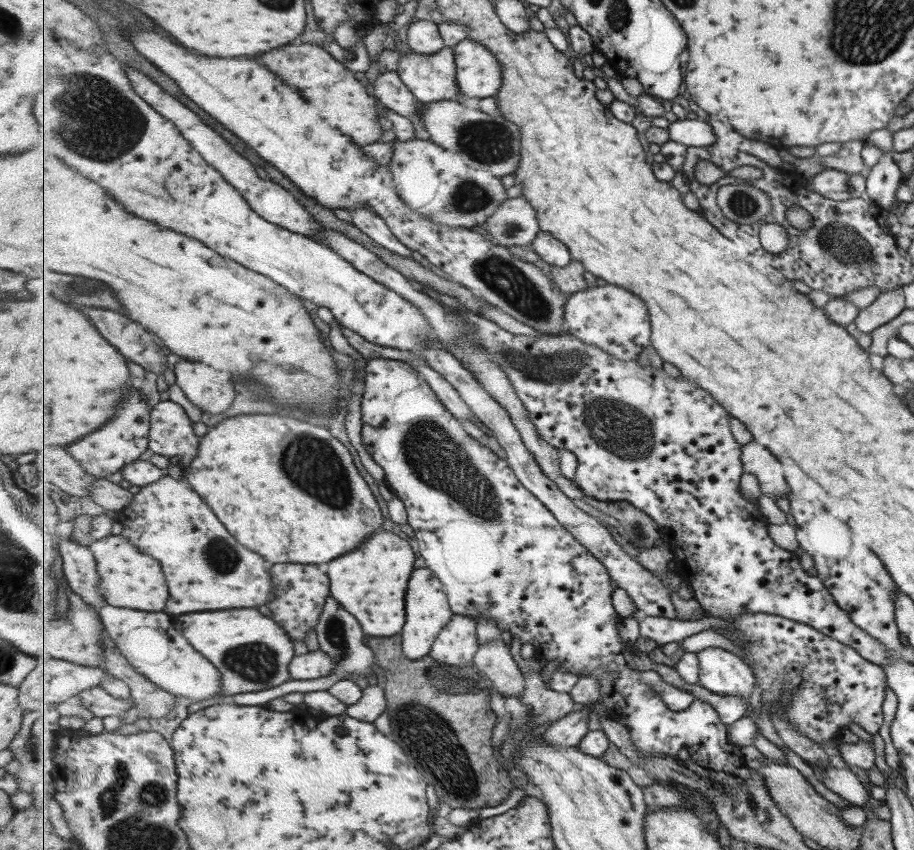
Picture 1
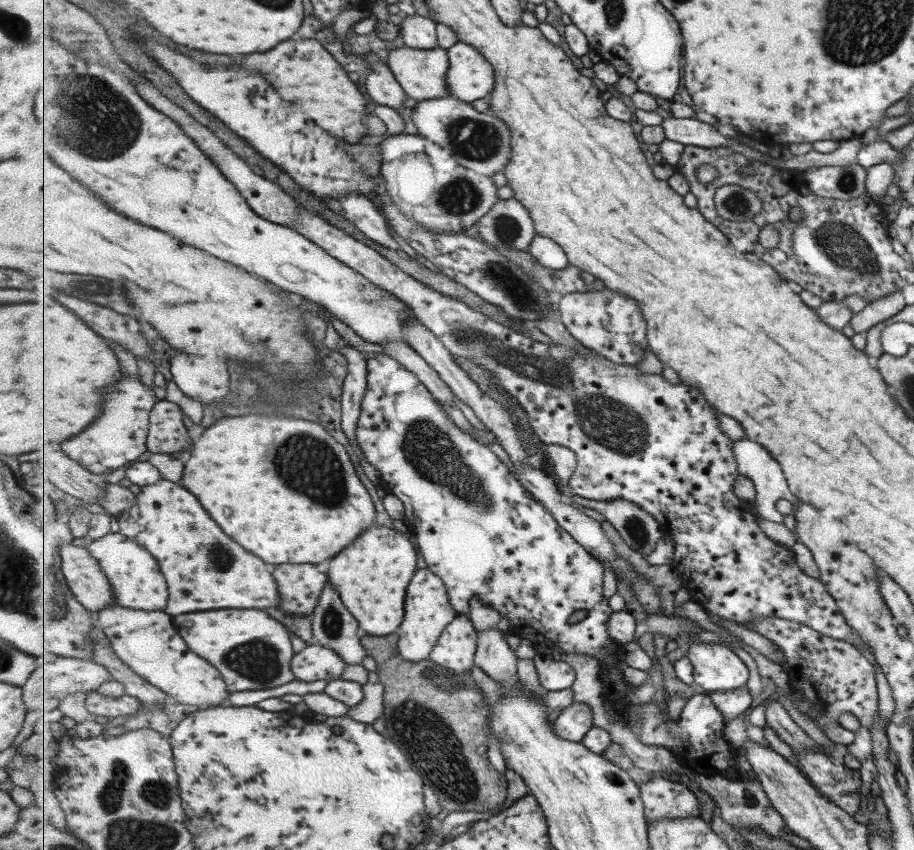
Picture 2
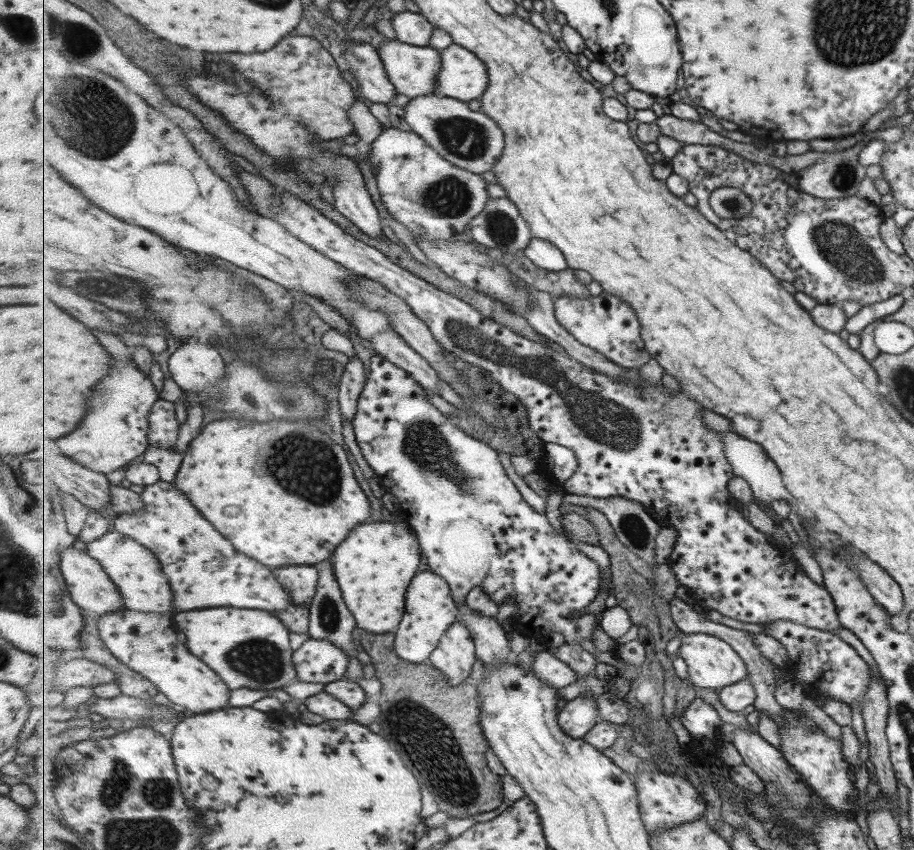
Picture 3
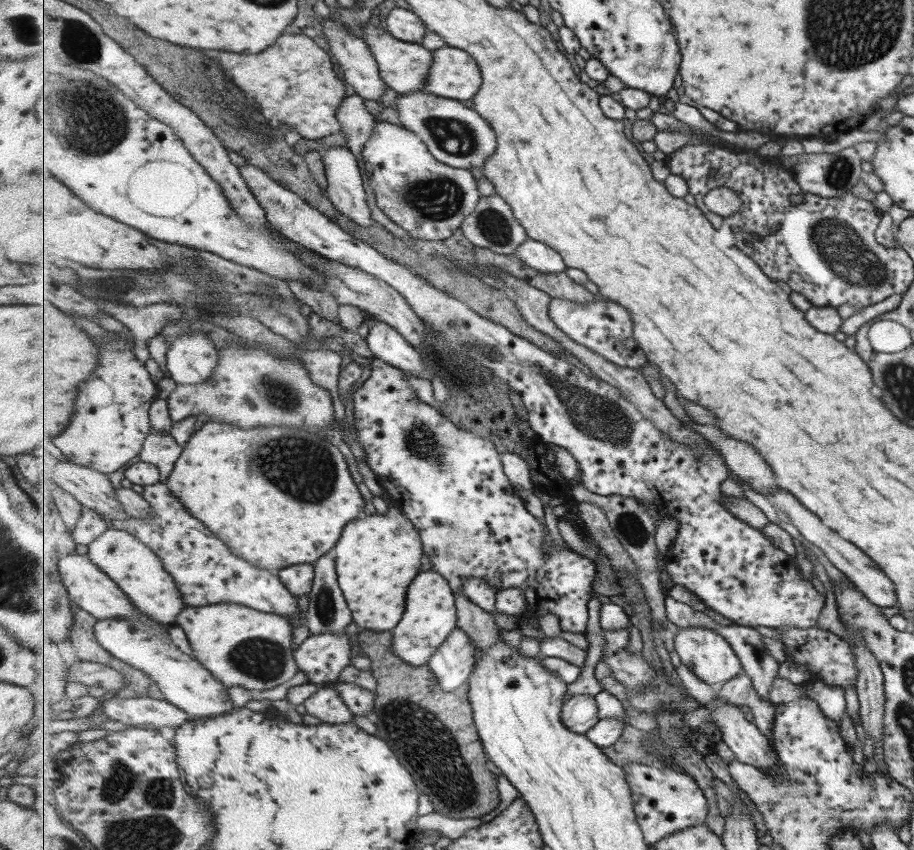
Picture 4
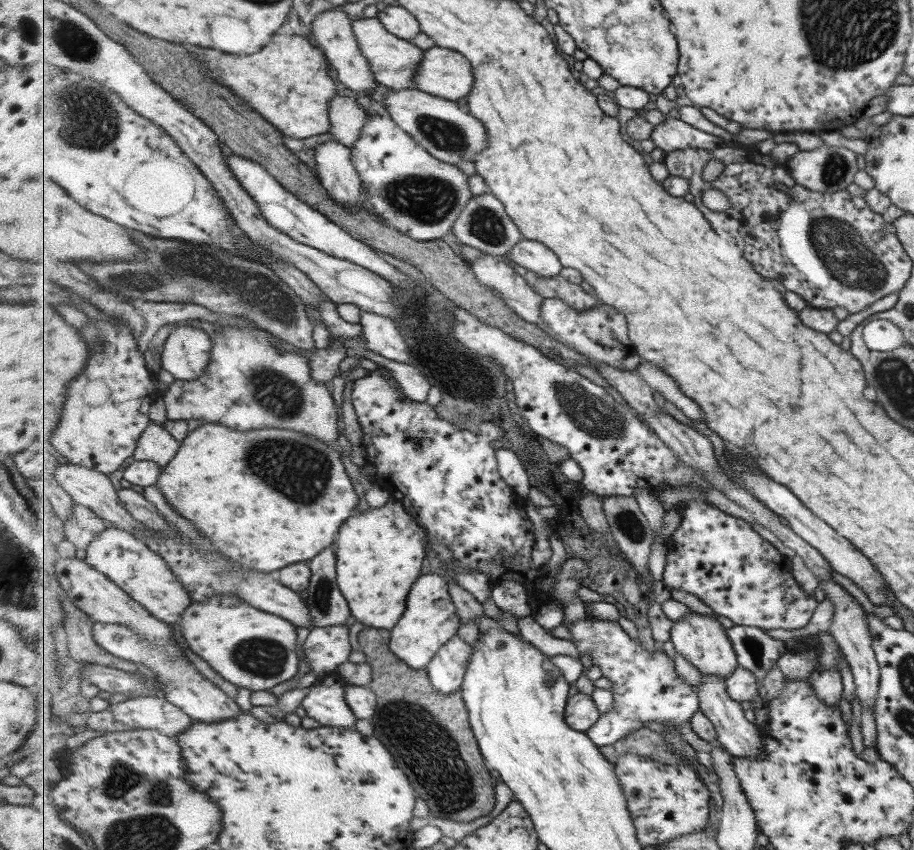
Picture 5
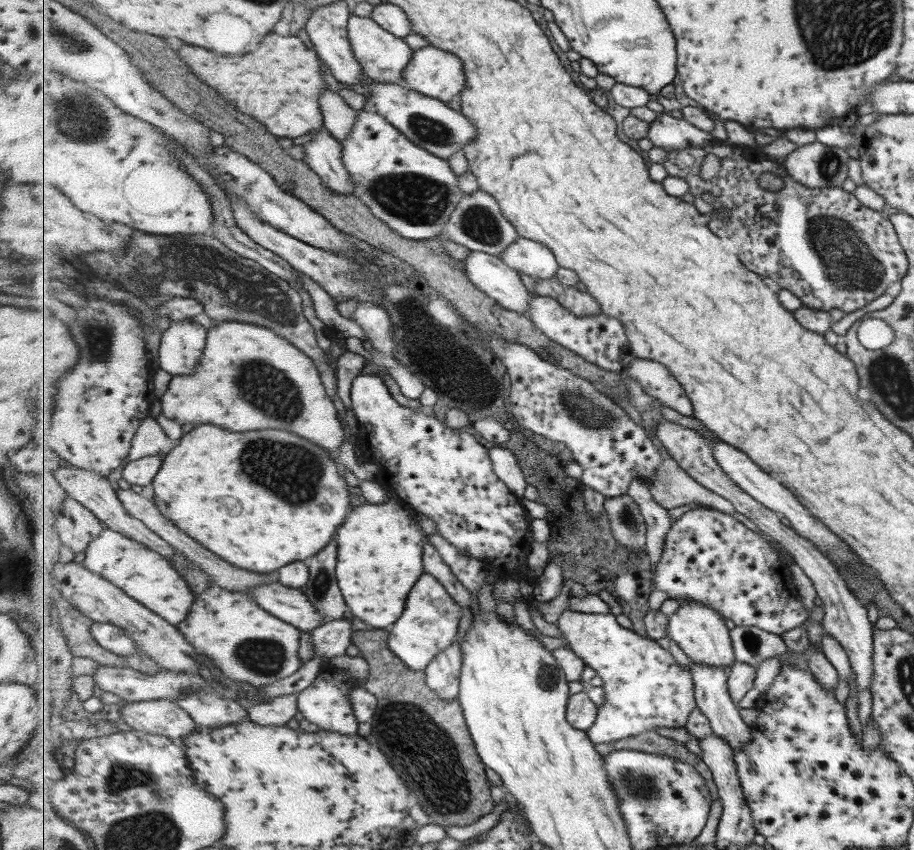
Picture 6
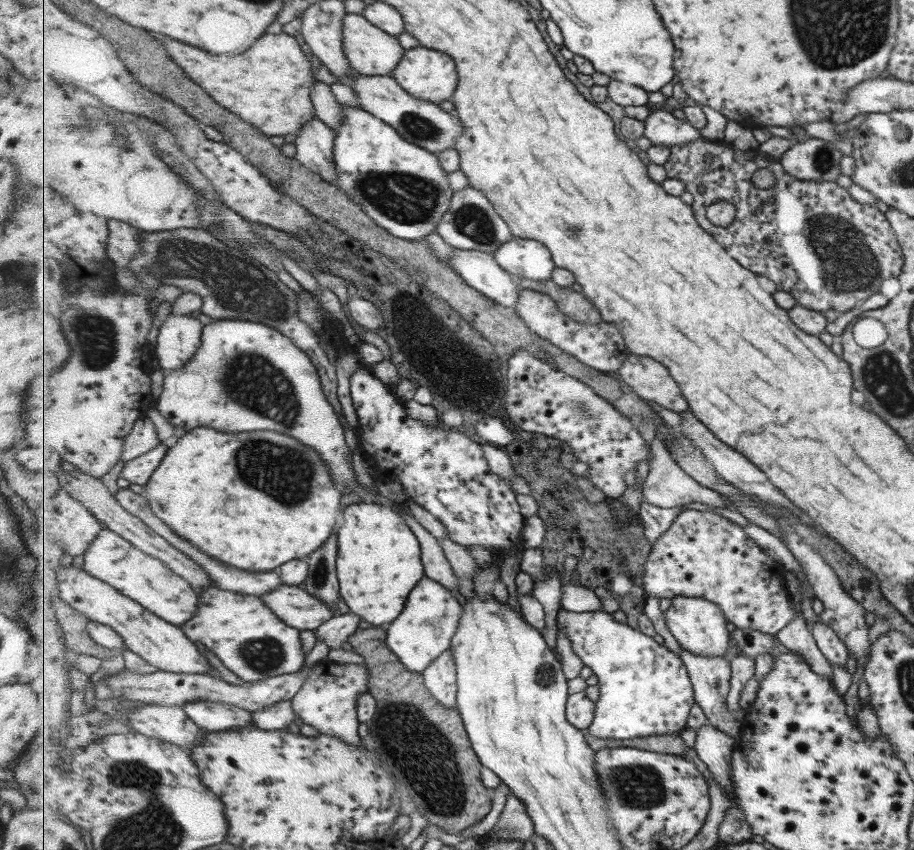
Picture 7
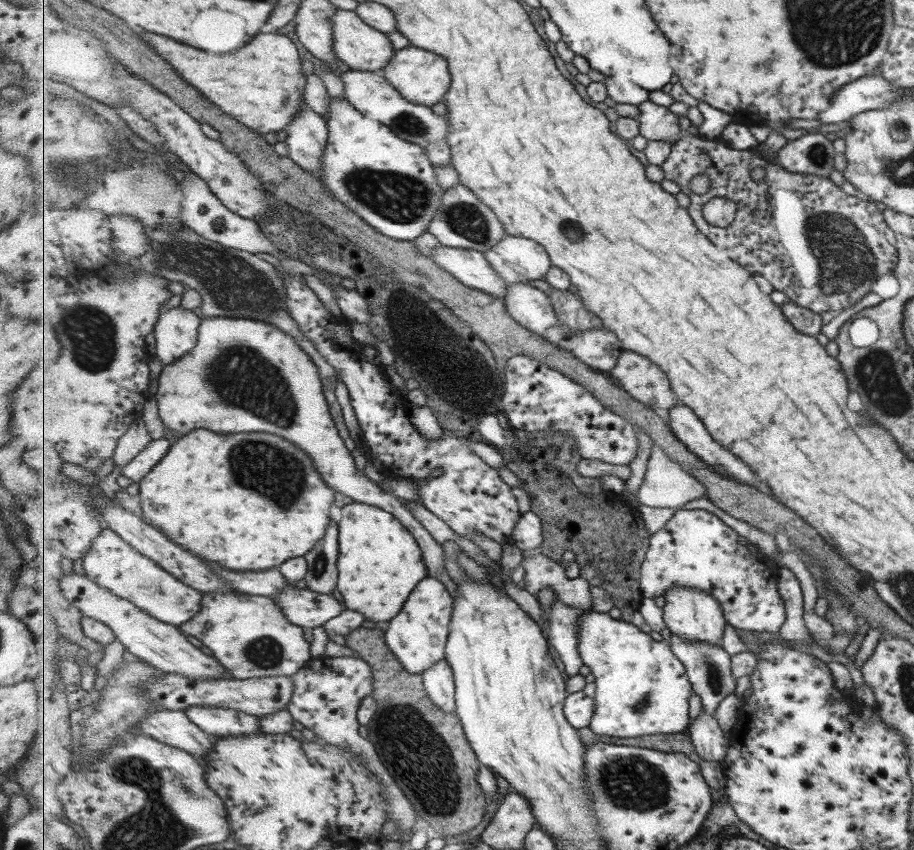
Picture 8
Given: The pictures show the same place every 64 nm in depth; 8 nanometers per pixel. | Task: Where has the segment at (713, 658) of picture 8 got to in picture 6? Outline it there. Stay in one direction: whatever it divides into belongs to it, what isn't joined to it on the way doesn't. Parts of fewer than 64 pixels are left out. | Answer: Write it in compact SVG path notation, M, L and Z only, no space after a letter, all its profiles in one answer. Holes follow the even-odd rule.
M692 662L689 666L693 682L696 686L696 698L698 708L711 721L714 734L719 735L723 740L729 740L729 746L739 752L751 744L751 726L743 720L741 710L735 701L731 698L729 690L730 668L717 668L717 666L707 666L707 664L697 664Z

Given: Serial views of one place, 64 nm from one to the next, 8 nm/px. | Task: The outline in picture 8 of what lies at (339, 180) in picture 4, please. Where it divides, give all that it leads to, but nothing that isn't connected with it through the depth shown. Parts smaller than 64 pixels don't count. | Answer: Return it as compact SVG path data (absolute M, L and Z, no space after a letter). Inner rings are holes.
M307 104L301 106L297 118L287 130L289 156L306 171L321 172L323 154L329 142L329 123Z

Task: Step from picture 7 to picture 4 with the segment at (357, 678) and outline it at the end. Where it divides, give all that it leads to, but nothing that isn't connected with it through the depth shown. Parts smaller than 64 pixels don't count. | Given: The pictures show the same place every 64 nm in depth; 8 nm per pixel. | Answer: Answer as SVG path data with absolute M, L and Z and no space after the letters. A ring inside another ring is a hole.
M327 682L304 702L307 712L323 723L351 723L354 712L337 690L337 683Z

